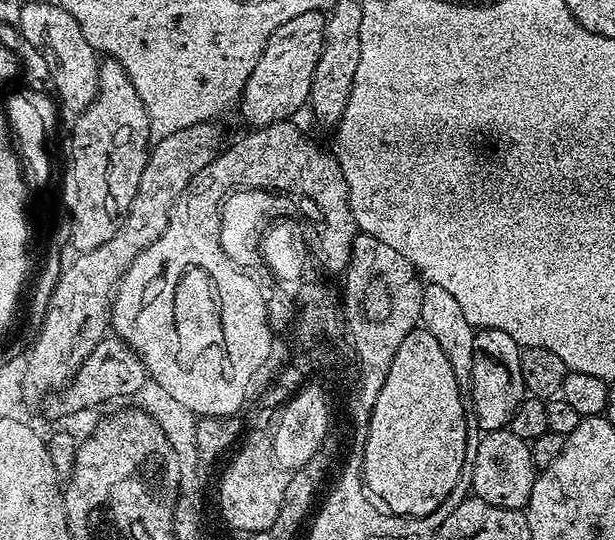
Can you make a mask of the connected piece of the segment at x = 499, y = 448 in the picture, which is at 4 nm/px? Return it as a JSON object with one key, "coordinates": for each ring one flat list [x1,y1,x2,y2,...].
{"coordinates":[[489,431,473,447,473,485,474,498,489,501,501,509,523,511,533,493,537,468,533,465,529,443,510,431]]}

